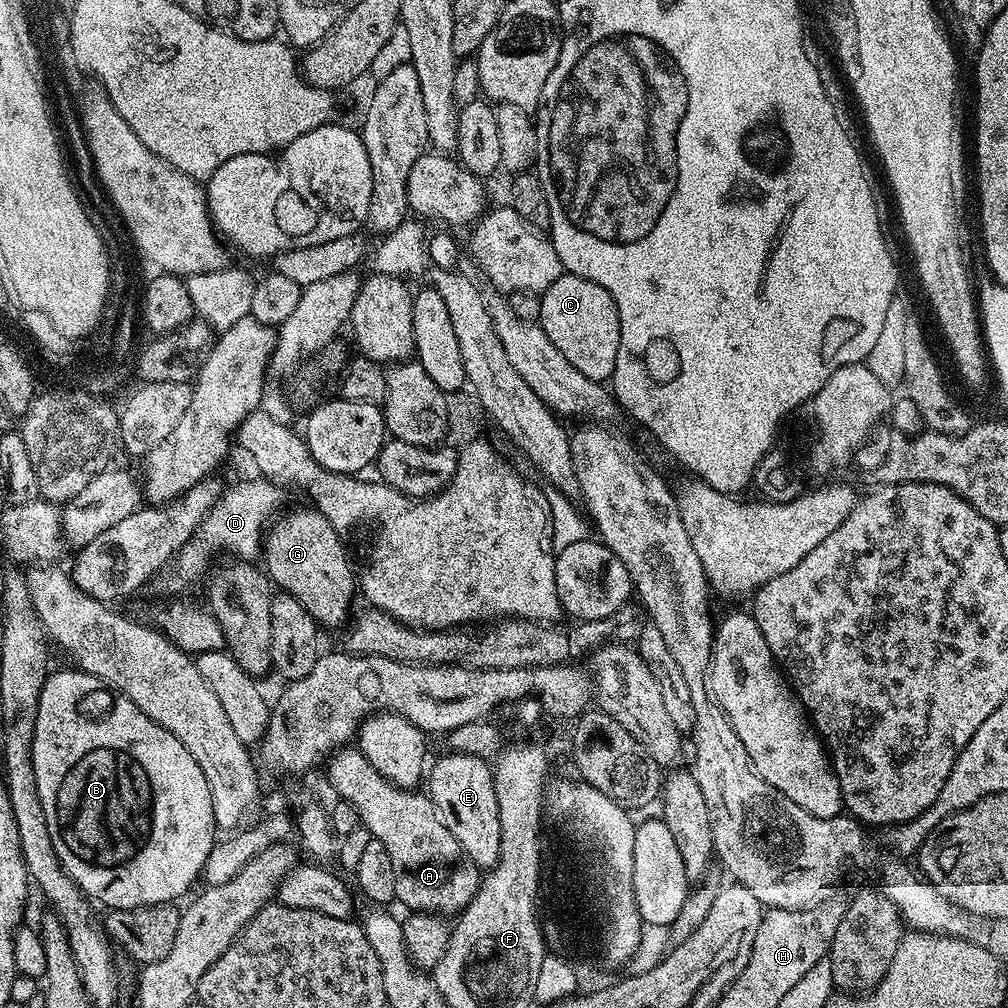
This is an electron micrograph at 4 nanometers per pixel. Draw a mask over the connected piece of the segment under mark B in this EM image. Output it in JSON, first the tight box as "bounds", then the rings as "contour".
{"bounds":[32,670,218,909],"contour":[[[71,670],[72,672],[53,671],[48,681],[42,686],[38,698],[38,714],[32,739],[32,765],[34,766],[34,782],[38,790],[38,798],[42,802],[42,814],[46,818],[46,826],[50,830],[50,842],[67,870],[68,877],[77,884],[84,895],[97,905],[105,904],[105,909],[137,908],[151,904],[171,904],[179,901],[179,896],[191,886],[195,880],[201,879],[204,863],[210,854],[212,845],[218,839],[218,829],[214,818],[214,802],[210,798],[210,786],[206,782],[206,774],[202,774],[202,766],[194,762],[194,754],[170,734],[158,722],[154,722],[130,698],[108,687],[88,672]]]}

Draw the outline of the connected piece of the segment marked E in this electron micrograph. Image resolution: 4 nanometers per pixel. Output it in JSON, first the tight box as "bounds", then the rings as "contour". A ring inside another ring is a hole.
{"bounds":[426,752,500,870],"contour":[[[448,752],[433,768],[431,765],[426,776],[426,785],[428,784],[426,795],[434,802],[442,822],[446,822],[446,830],[450,830],[454,838],[458,838],[464,855],[481,870],[490,870],[500,857],[500,811],[498,810],[498,798],[494,794],[493,771],[493,765],[483,756]]]}

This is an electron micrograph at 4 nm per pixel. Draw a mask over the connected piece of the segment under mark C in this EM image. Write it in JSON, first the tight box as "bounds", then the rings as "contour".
{"bounds":[540,274,620,381],"contour":[[[565,274],[540,296],[540,329],[558,346],[558,351],[586,378],[611,381],[620,345],[620,319],[614,298],[598,282]]]}

